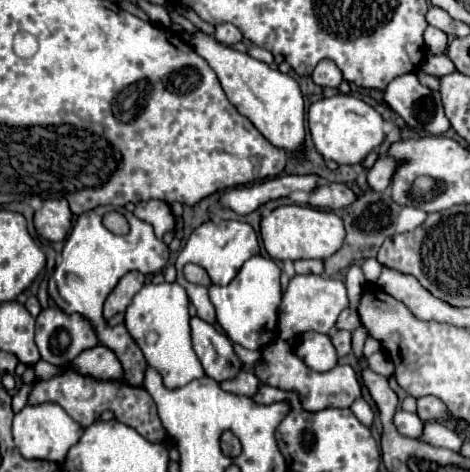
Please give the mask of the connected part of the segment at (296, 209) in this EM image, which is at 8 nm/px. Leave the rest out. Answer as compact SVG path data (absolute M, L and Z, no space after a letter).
M280 206L262 218L260 236L266 252L274 260L324 260L336 254L344 244L344 222L334 212L318 210L312 206Z

